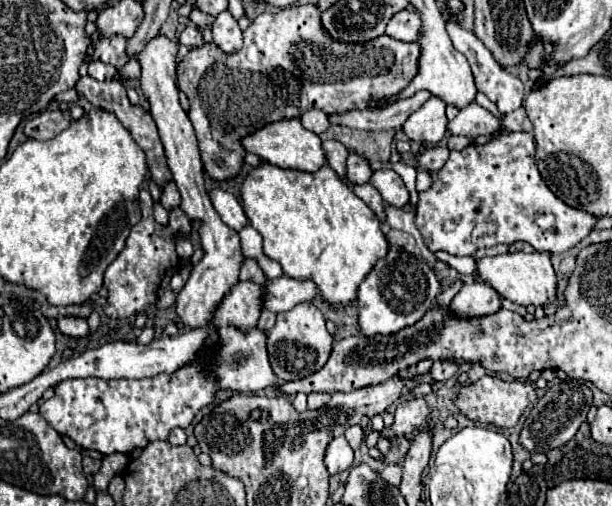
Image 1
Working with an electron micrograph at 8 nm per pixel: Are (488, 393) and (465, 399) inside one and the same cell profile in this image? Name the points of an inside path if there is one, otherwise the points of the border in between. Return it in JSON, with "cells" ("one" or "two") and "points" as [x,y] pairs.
{"cells":"one","points":[[476,403]]}

